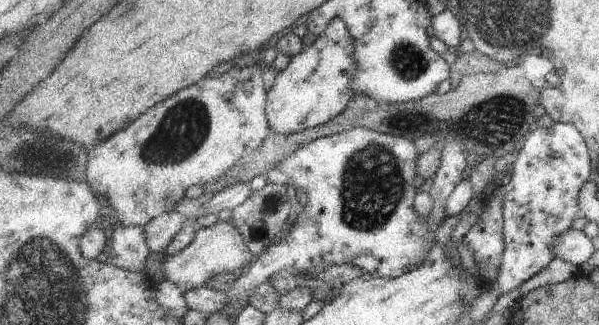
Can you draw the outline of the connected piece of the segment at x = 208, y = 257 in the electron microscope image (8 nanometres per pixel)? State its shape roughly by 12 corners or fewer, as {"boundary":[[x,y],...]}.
{"boundary":[[223,216],[197,231],[165,271],[186,292],[213,276],[241,277],[253,251],[238,227]]}

